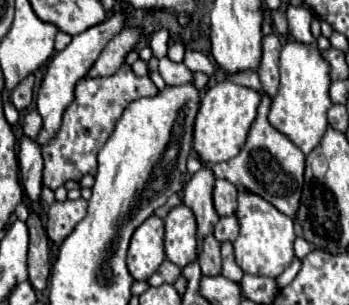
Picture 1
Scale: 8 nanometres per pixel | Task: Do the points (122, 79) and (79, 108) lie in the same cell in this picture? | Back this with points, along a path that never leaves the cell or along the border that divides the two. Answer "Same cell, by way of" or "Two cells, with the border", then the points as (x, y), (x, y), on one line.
Same cell, by way of (91, 122)

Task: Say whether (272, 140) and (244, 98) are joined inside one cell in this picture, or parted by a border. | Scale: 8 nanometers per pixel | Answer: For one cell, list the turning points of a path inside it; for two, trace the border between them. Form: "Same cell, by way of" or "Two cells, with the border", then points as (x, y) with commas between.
Two cells, with the border (211, 166), (236, 157), (242, 150), (242, 147), (246, 144), (250, 127), (256, 120), (262, 94)

